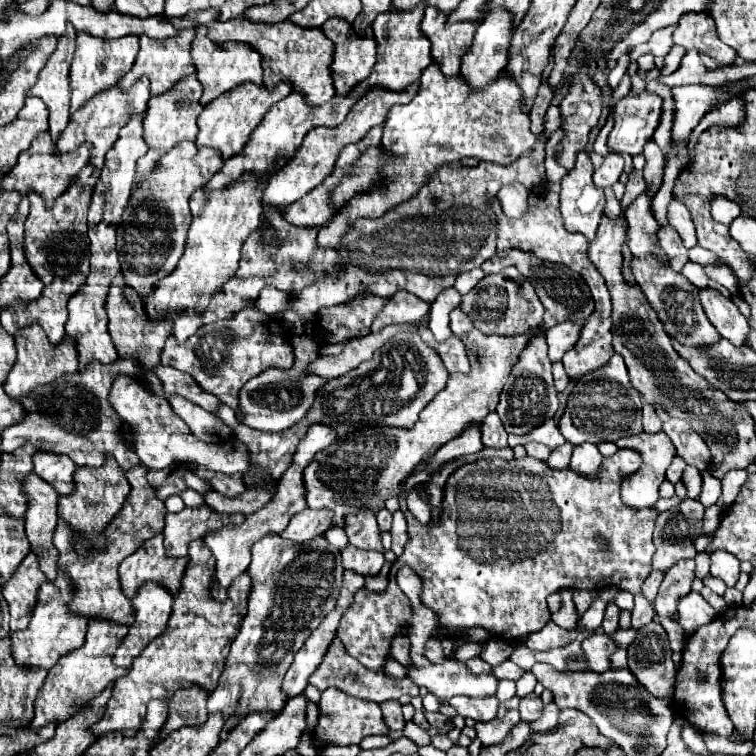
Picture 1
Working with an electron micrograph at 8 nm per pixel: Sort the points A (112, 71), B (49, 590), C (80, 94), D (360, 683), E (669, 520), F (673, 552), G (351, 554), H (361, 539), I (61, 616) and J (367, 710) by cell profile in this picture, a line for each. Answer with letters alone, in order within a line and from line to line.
A C
B I
D
E F
G
H
J

